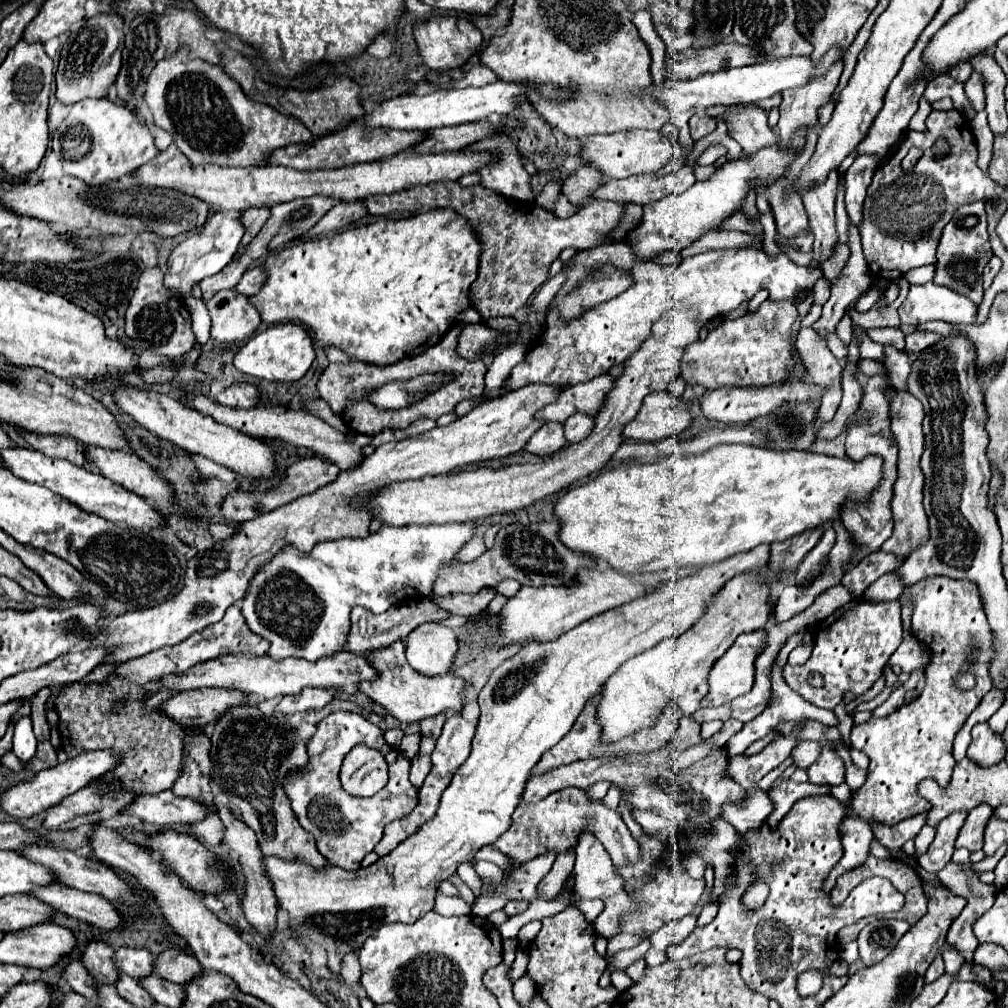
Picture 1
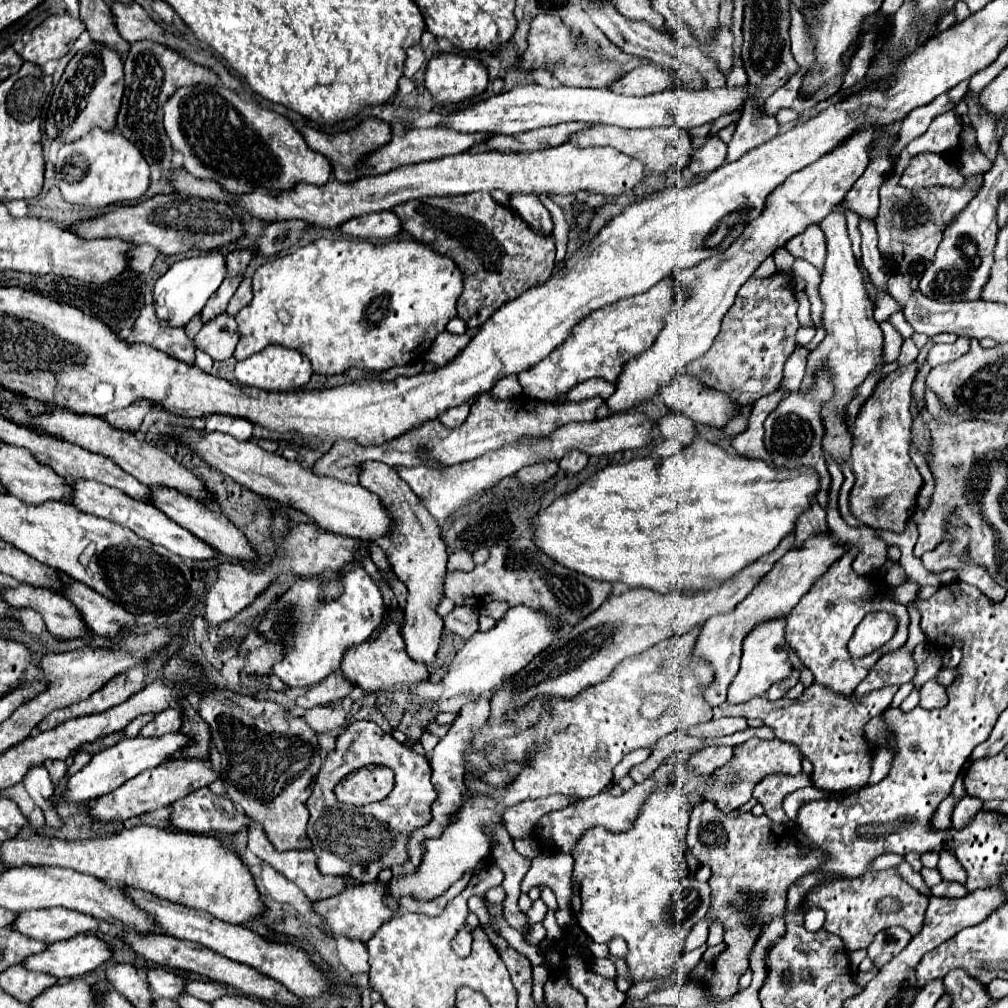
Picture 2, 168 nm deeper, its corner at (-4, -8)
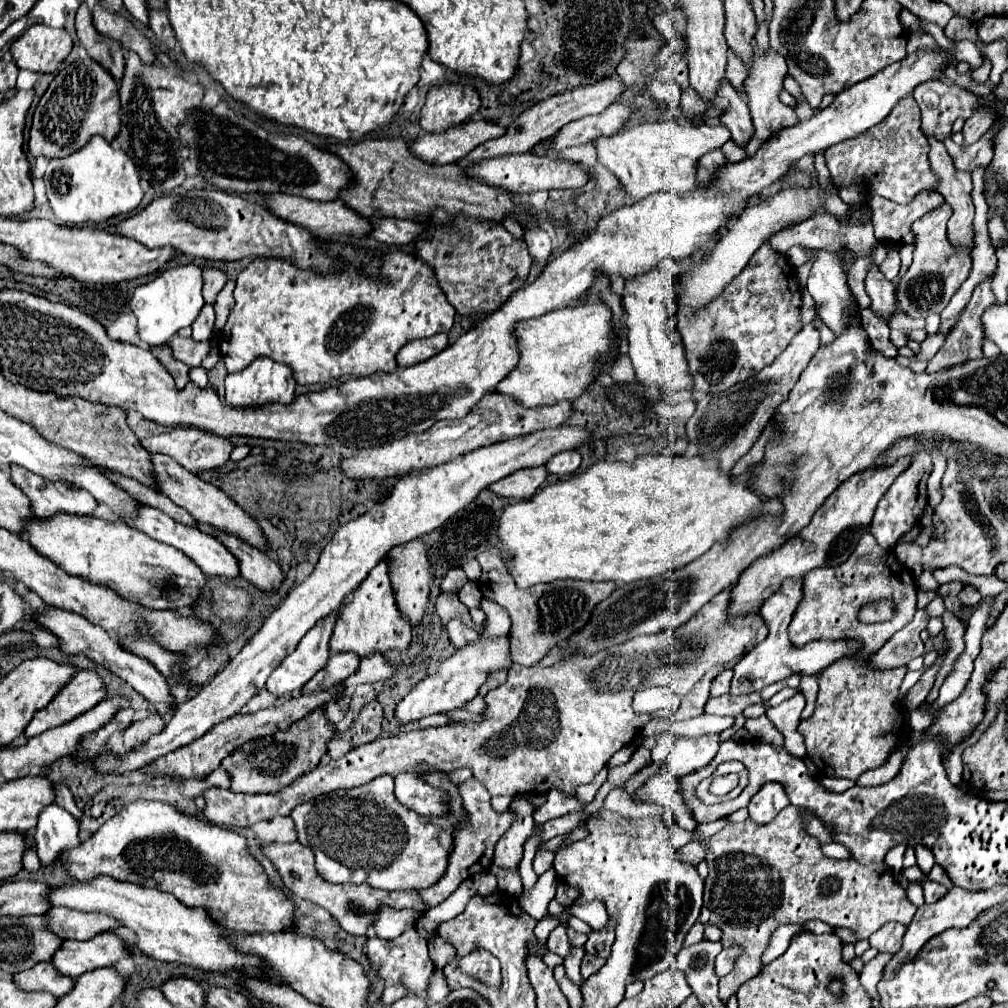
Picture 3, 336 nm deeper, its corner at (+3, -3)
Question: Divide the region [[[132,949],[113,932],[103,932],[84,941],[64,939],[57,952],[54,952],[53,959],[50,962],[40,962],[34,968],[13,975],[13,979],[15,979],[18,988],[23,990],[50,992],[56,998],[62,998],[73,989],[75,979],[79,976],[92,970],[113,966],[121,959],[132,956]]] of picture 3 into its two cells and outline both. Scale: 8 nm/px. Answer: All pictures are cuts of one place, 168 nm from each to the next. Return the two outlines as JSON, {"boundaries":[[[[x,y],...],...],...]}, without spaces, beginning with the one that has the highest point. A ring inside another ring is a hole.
{"boundaries":[[[[103,932],[84,941],[64,939],[50,963],[61,974],[77,979],[89,971],[111,967],[132,956],[132,949],[117,934]]],[[[40,962],[34,968],[13,975],[18,988],[33,992],[50,992],[56,998],[67,995],[75,985],[75,979],[58,972],[50,962]]]]}

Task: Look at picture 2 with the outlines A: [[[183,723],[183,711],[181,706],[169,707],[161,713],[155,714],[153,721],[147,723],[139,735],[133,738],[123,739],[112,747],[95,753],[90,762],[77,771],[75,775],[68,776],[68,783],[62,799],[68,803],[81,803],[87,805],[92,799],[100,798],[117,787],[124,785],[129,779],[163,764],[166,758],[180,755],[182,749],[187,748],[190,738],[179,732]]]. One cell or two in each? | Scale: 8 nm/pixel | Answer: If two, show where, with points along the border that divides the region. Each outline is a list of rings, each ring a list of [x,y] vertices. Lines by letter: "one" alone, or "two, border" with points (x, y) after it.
A: two, border (179, 732), (149, 737), (139, 735)

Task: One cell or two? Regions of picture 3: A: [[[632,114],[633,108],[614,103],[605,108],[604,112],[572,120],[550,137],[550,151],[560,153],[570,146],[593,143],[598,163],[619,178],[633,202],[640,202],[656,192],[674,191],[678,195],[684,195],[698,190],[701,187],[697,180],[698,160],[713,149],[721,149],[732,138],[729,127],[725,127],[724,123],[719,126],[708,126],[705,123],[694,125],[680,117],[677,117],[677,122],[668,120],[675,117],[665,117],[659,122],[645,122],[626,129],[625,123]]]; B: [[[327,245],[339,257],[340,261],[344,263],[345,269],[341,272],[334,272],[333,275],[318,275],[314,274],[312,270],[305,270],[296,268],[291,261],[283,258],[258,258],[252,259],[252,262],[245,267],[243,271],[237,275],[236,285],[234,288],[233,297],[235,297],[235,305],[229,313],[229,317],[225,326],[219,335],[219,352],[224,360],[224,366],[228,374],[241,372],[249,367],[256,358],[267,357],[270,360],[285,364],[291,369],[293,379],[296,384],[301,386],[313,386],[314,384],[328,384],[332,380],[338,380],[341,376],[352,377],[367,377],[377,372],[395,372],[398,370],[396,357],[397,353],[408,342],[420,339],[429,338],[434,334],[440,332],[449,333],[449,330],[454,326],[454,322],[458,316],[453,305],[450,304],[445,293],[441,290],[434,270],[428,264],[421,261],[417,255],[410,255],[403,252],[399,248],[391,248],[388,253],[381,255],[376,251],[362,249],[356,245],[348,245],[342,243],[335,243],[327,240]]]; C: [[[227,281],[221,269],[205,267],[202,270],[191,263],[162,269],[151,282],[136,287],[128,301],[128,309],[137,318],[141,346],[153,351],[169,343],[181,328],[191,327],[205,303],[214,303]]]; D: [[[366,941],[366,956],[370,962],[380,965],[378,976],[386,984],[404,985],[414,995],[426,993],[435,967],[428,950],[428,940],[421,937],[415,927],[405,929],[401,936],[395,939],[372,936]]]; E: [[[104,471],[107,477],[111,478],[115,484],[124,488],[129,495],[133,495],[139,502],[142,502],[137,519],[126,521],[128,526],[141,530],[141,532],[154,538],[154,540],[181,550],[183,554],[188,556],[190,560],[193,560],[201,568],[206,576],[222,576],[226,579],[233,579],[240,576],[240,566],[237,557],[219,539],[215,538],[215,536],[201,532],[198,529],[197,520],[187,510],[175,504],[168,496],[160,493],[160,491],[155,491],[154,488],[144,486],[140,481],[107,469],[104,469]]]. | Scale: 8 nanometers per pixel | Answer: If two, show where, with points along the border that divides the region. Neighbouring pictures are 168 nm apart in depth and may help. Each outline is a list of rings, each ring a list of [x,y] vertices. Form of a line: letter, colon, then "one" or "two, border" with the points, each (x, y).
A: two, border (624, 128), (613, 135), (602, 136), (592, 142)
B: one
C: two, border (202, 270), (201, 294), (206, 302)
D: one
E: two, border (142, 505), (149, 505), (160, 509), (177, 522), (197, 528)

